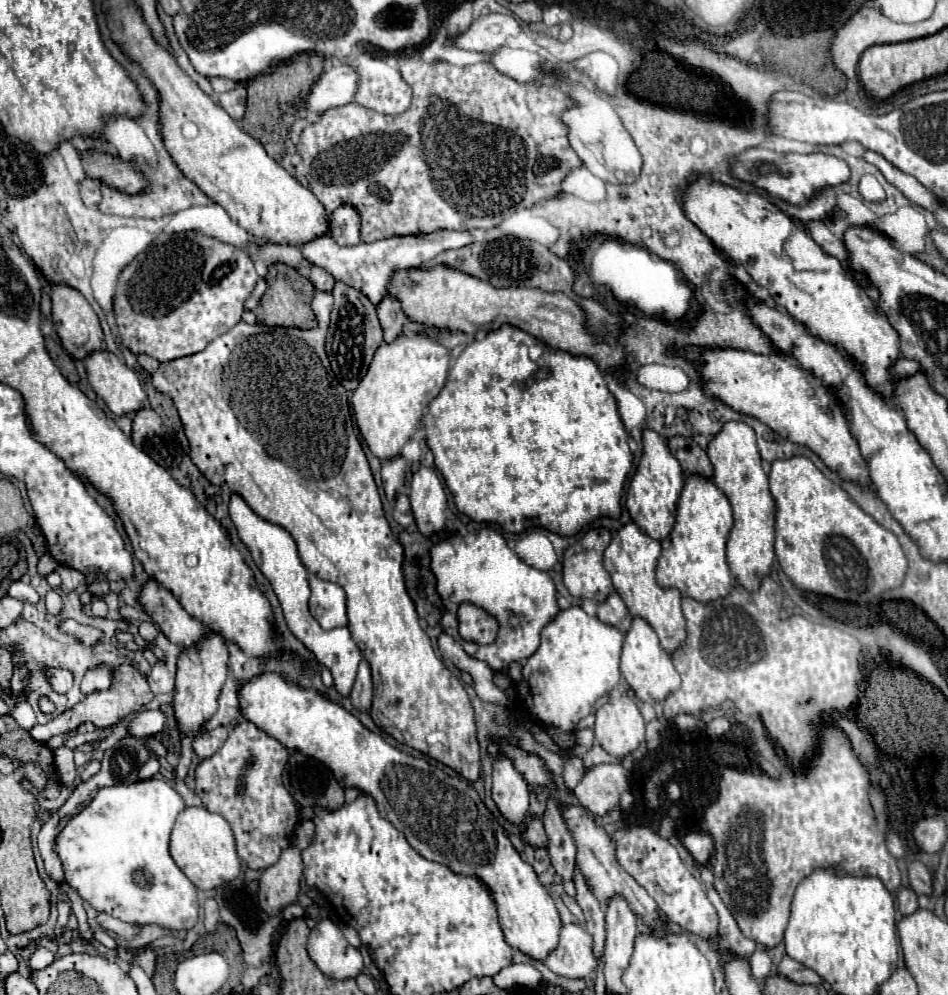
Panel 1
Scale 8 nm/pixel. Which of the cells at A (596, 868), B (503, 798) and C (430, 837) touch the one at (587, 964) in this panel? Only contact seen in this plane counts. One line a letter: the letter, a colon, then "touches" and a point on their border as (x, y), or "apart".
A: apart
B: apart
C: touches (556, 945)

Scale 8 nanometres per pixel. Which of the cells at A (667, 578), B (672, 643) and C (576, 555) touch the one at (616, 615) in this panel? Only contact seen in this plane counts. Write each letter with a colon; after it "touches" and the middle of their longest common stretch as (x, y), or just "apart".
A: apart
B: touches (623, 601)
C: touches (605, 598)

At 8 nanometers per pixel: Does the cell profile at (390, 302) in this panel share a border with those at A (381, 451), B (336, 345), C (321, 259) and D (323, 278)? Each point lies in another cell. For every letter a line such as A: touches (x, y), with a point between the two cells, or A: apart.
A: touches (395, 338)
B: touches (379, 323)
C: touches (380, 299)
D: apart

